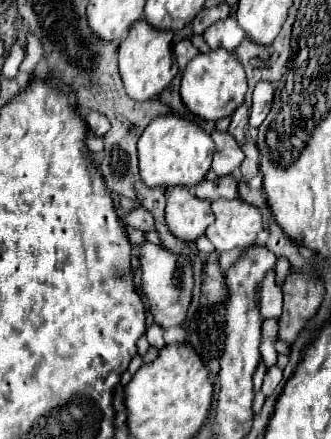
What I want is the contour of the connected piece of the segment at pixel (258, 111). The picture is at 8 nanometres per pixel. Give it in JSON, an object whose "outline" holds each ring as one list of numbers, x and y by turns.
{"outline":[[259,82,255,86,253,106,251,106,251,118,249,118,249,124,253,128,261,126,261,122,267,118,267,114,271,110,271,104,273,104,273,92,275,92,275,88,269,82]]}

